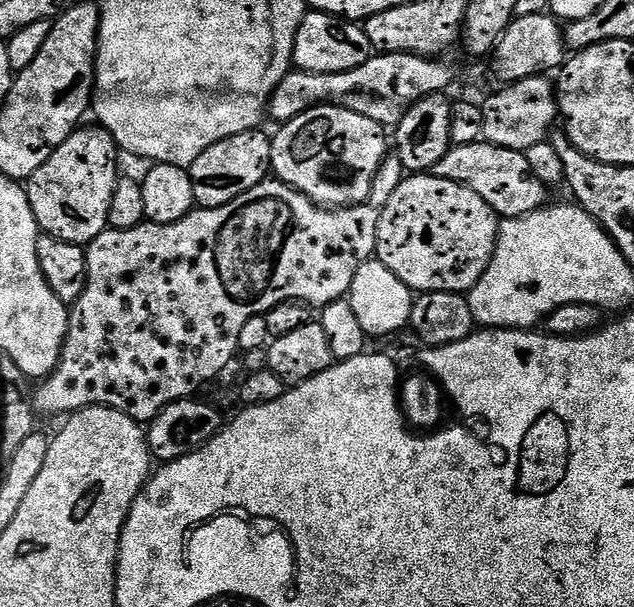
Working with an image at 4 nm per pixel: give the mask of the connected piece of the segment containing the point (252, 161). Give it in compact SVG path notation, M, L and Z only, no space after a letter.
M256 128L251 131L243 131L239 135L231 135L231 139L223 139L215 143L215 147L207 147L207 151L203 151L203 155L199 155L199 159L195 159L195 163L188 166L191 183L195 187L195 202L200 208L223 207L239 199L239 195L251 191L251 187L259 187L259 183L267 180L273 164L273 143L268 132L266 134L261 132L260 128Z

